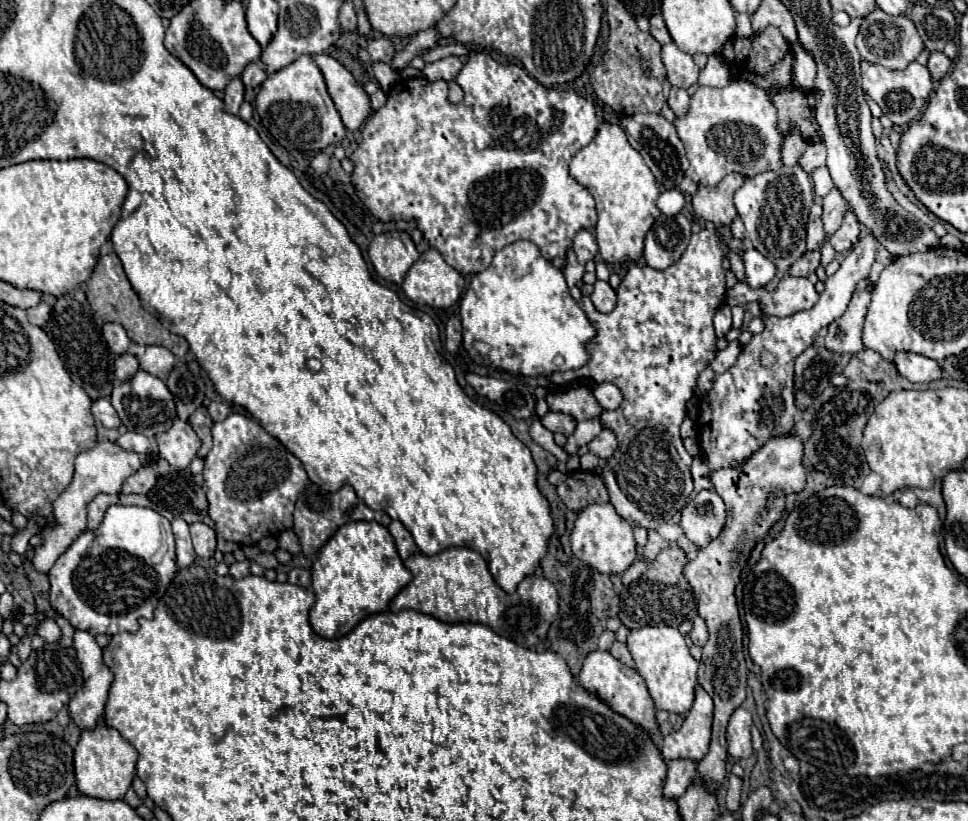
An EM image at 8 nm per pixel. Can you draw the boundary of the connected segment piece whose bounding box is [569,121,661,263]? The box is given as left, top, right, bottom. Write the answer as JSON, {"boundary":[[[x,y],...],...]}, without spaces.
{"boundary":[[[601,121],[593,141],[579,149],[571,163],[571,177],[585,185],[597,203],[599,221],[595,225],[595,237],[599,245],[599,253],[605,263],[623,263],[623,261],[639,261],[643,255],[645,233],[651,229],[653,221],[661,215],[657,209],[659,185],[645,165],[639,151],[635,151],[625,131],[617,123]]]}

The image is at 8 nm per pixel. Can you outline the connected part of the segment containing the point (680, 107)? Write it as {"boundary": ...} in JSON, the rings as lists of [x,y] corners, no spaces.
{"boundary":[[[671,87],[669,91],[669,101],[667,101],[669,109],[677,115],[677,117],[683,117],[689,109],[689,95],[685,89],[677,89],[677,87]]]}

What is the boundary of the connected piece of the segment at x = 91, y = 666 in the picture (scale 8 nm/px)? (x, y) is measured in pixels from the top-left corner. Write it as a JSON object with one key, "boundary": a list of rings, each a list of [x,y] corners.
{"boundary":[[[75,631],[73,633],[73,647],[77,649],[77,657],[81,661],[81,671],[85,675],[85,683],[83,687],[75,693],[75,697],[69,701],[69,711],[73,721],[81,727],[81,729],[93,729],[93,725],[99,721],[99,717],[105,711],[105,703],[107,703],[107,695],[109,695],[109,687],[113,683],[113,673],[111,669],[105,665],[103,661],[103,651],[97,645],[95,637],[85,633],[85,631]]]}

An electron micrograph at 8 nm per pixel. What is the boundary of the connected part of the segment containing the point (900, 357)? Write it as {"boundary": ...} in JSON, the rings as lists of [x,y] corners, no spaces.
{"boundary":[[[897,353],[895,367],[903,377],[915,383],[931,383],[937,379],[943,379],[943,369],[937,361],[917,355],[917,353]]]}

